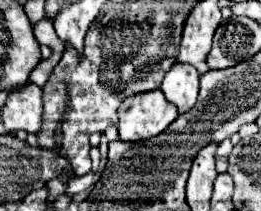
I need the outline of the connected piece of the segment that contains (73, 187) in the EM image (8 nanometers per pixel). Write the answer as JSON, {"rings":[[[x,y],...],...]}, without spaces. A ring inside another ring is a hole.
{"rings":[[[90,171],[88,175],[82,175],[82,177],[76,177],[76,175],[74,175],[74,177],[70,177],[66,193],[70,193],[70,195],[78,195],[80,191],[88,189],[88,187],[90,187],[90,183],[92,183],[92,177],[94,177],[94,171]]]}

